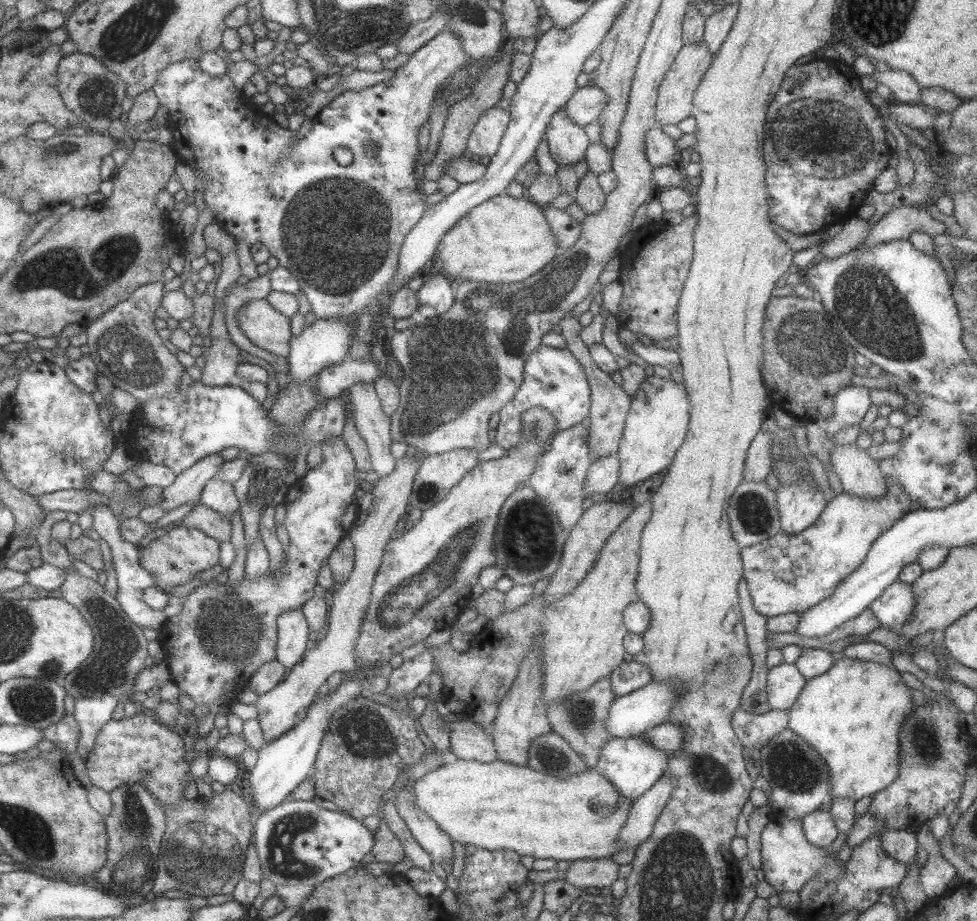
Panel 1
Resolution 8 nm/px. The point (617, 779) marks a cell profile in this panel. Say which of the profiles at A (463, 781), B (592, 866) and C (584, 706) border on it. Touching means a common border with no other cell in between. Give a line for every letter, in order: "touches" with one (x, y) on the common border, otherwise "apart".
A: touches (611, 785)
B: apart
C: touches (600, 752)

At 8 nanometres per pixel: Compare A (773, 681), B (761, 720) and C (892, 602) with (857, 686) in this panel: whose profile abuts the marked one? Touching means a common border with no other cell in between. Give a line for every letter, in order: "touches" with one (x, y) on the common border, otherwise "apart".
A: touches (797, 694)
B: touches (787, 717)
C: apart

